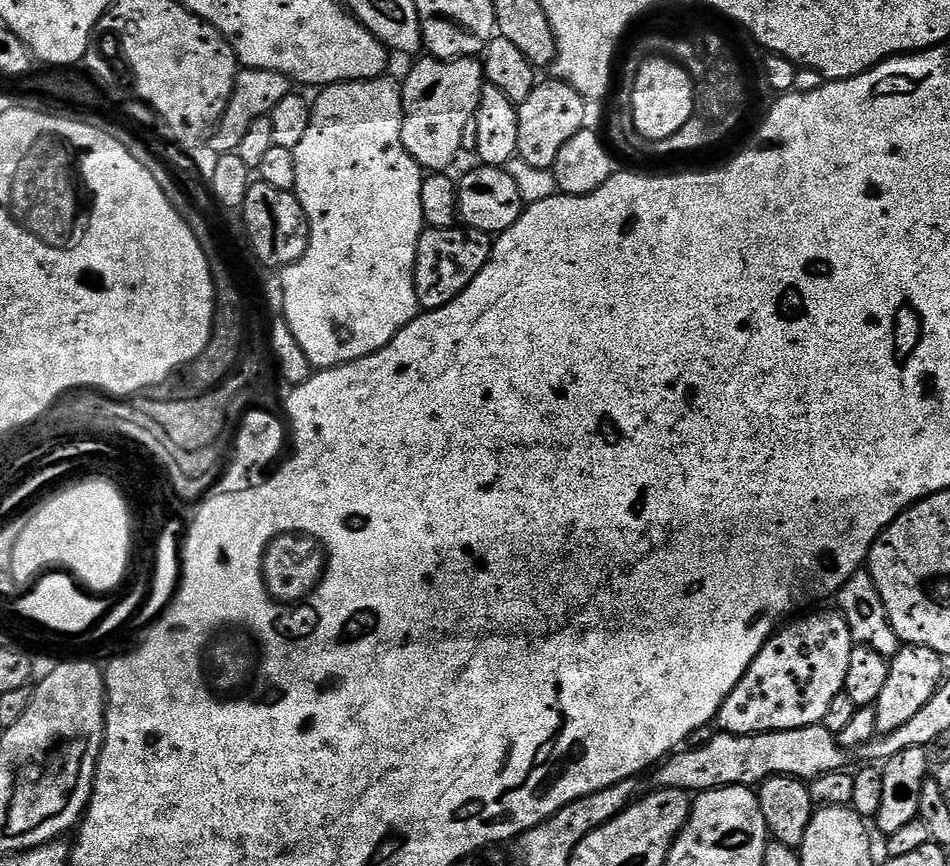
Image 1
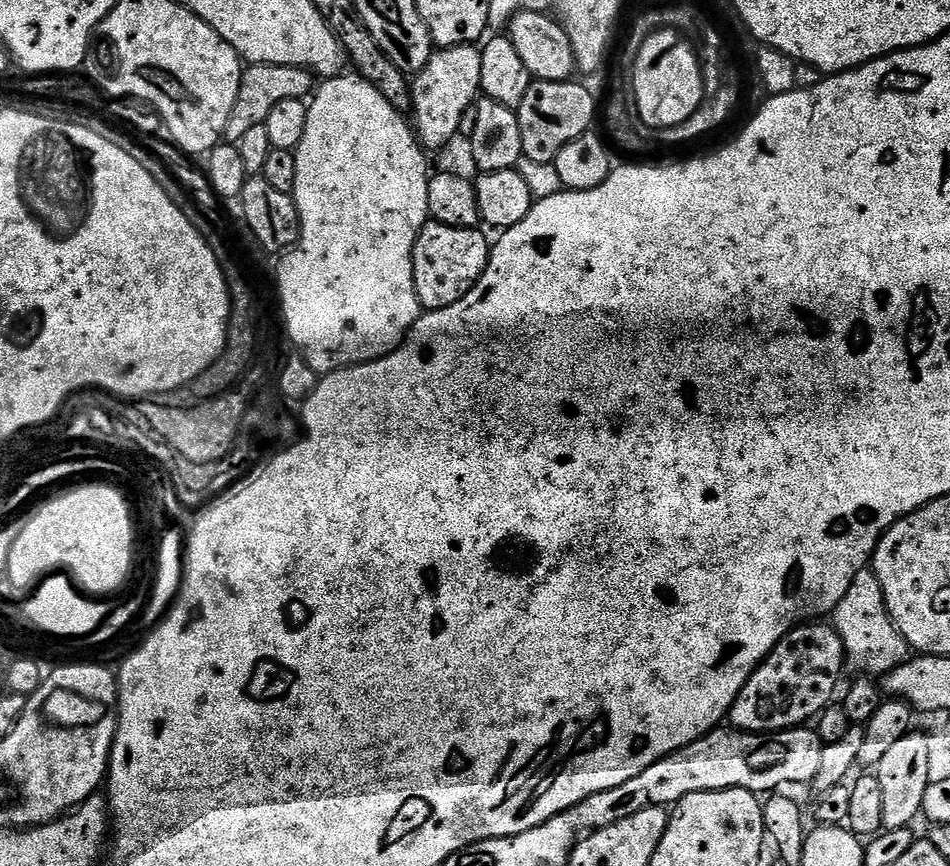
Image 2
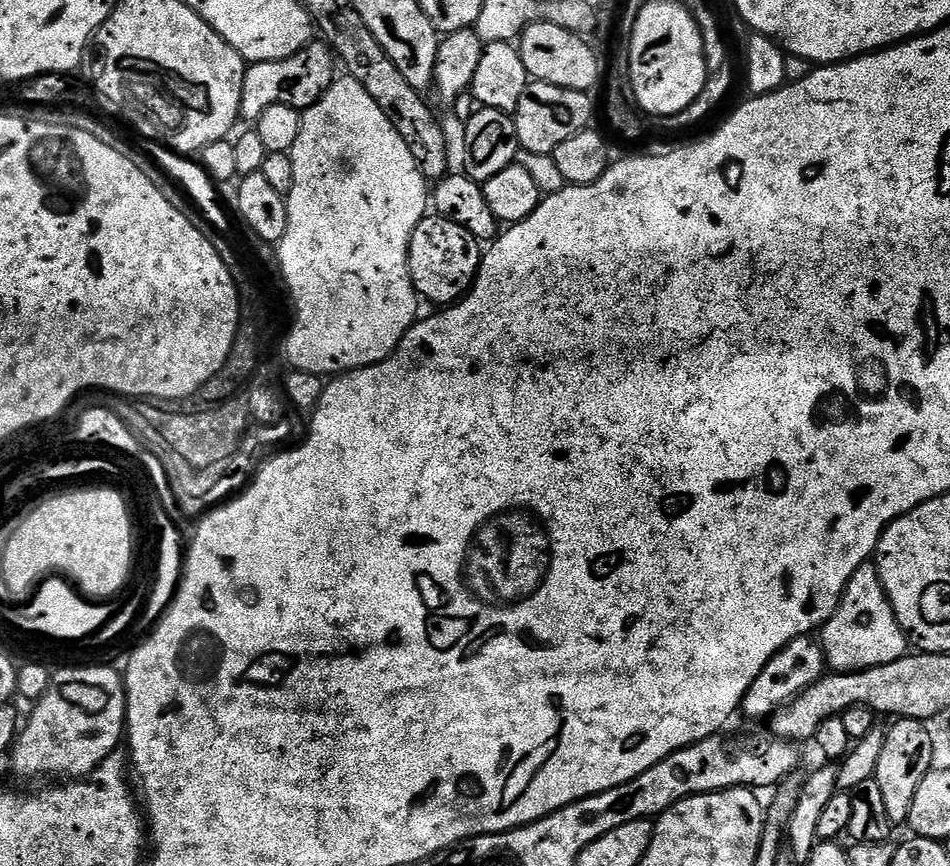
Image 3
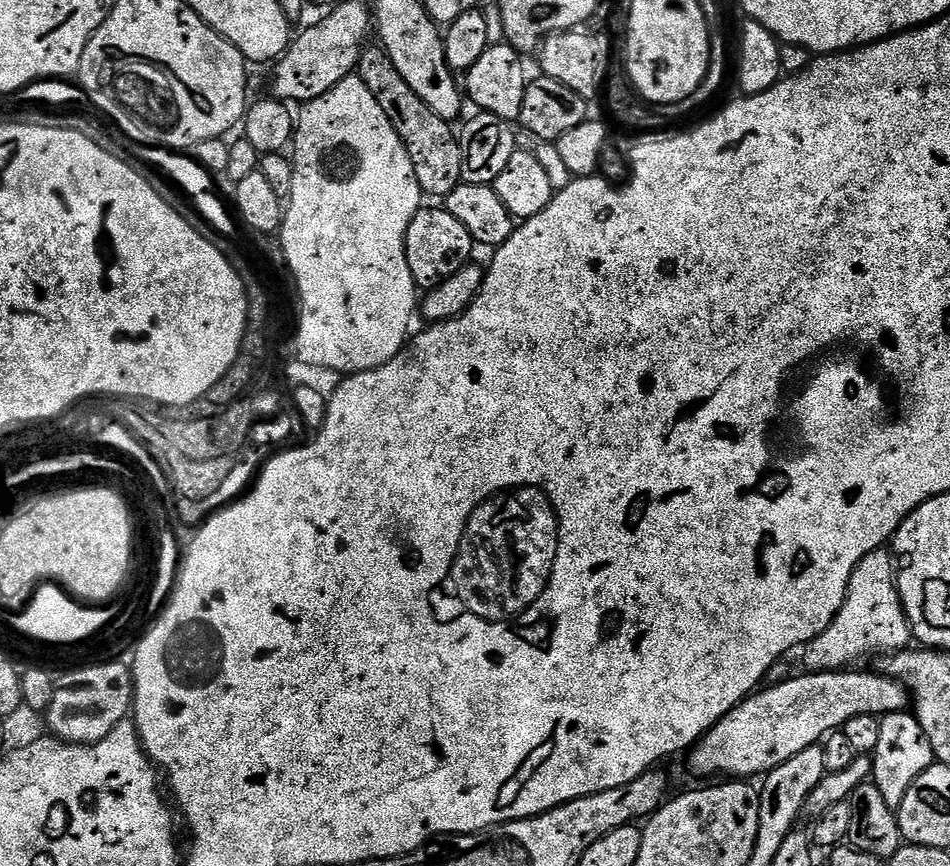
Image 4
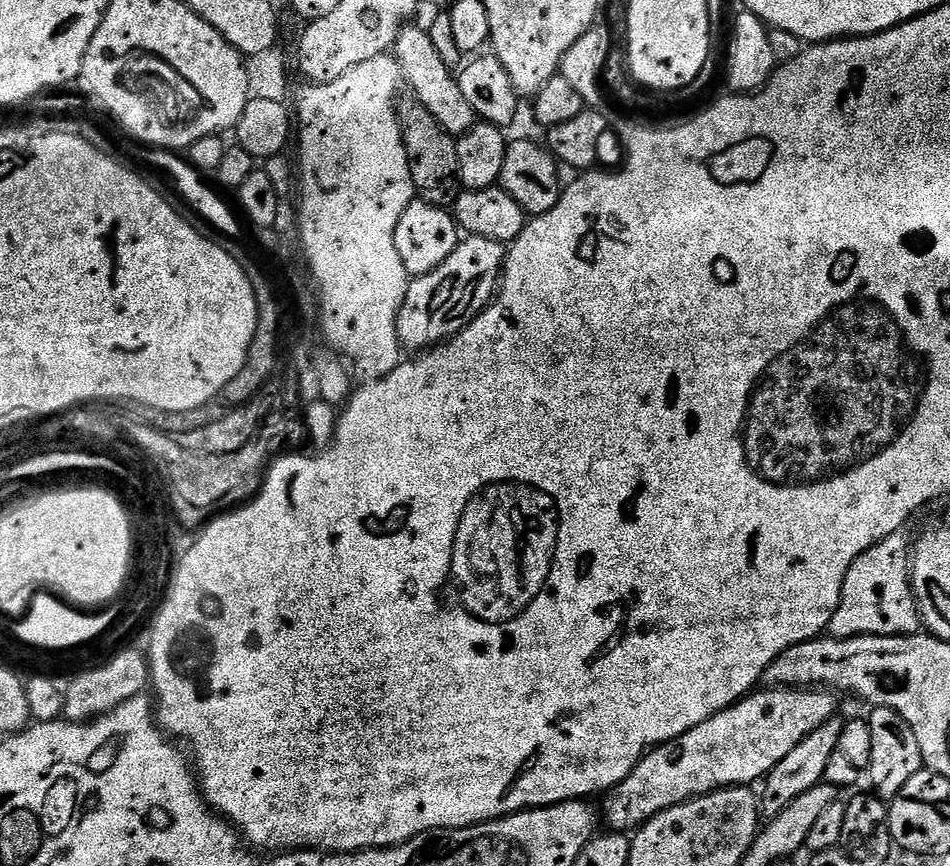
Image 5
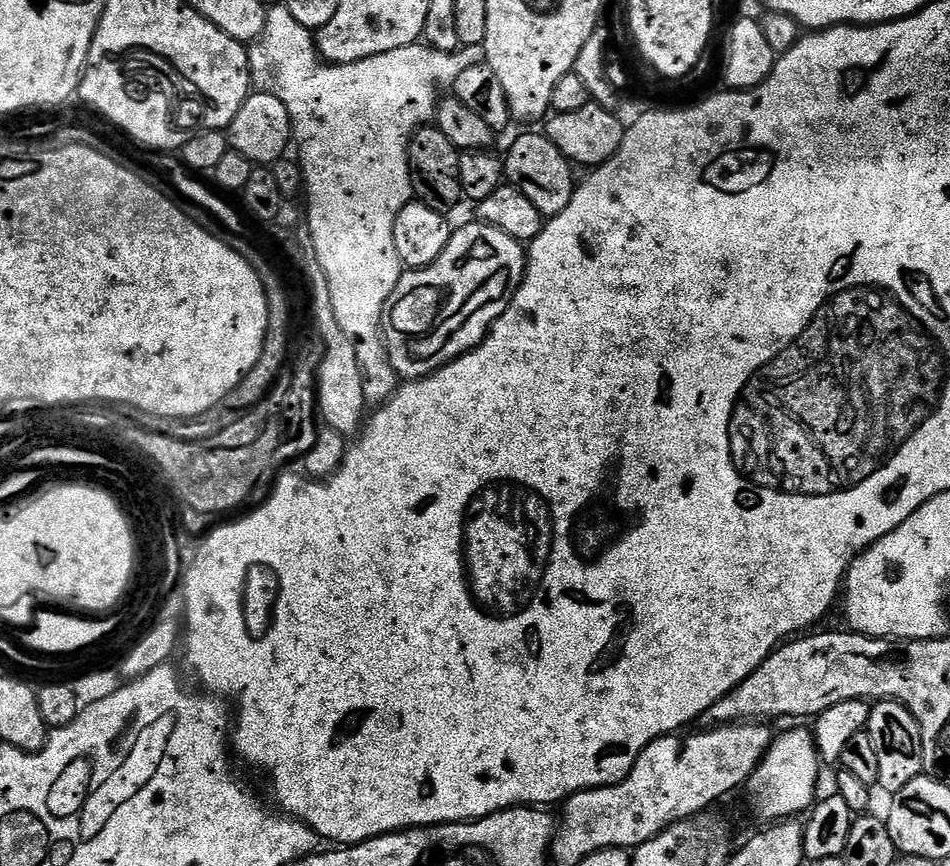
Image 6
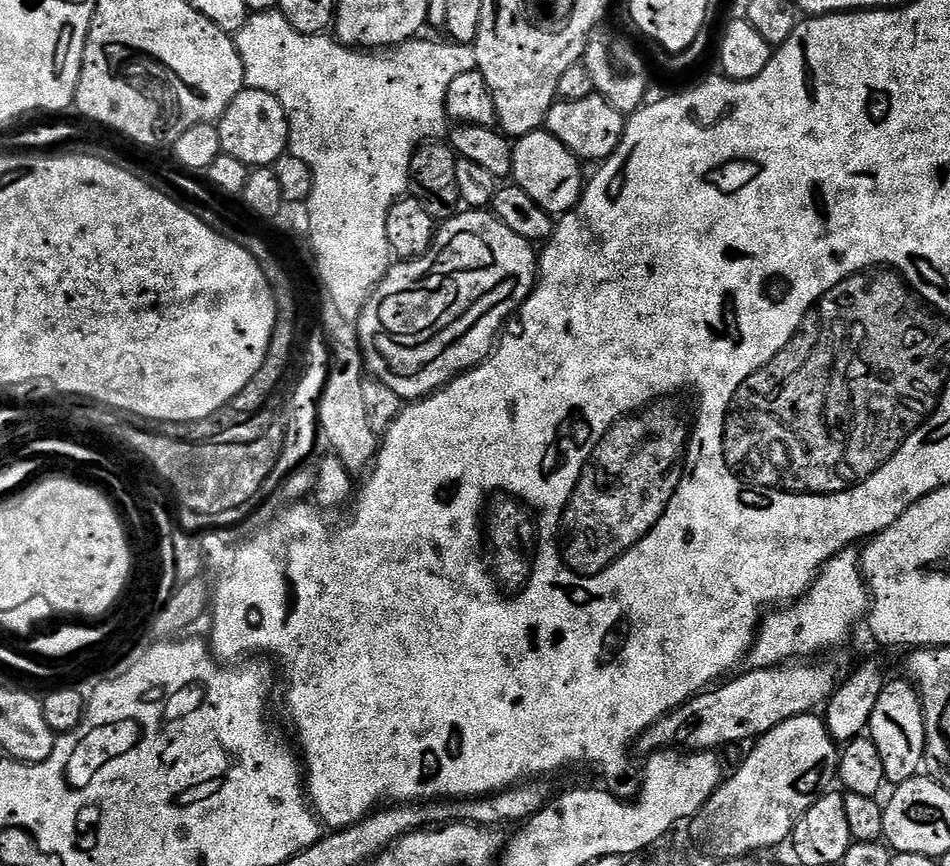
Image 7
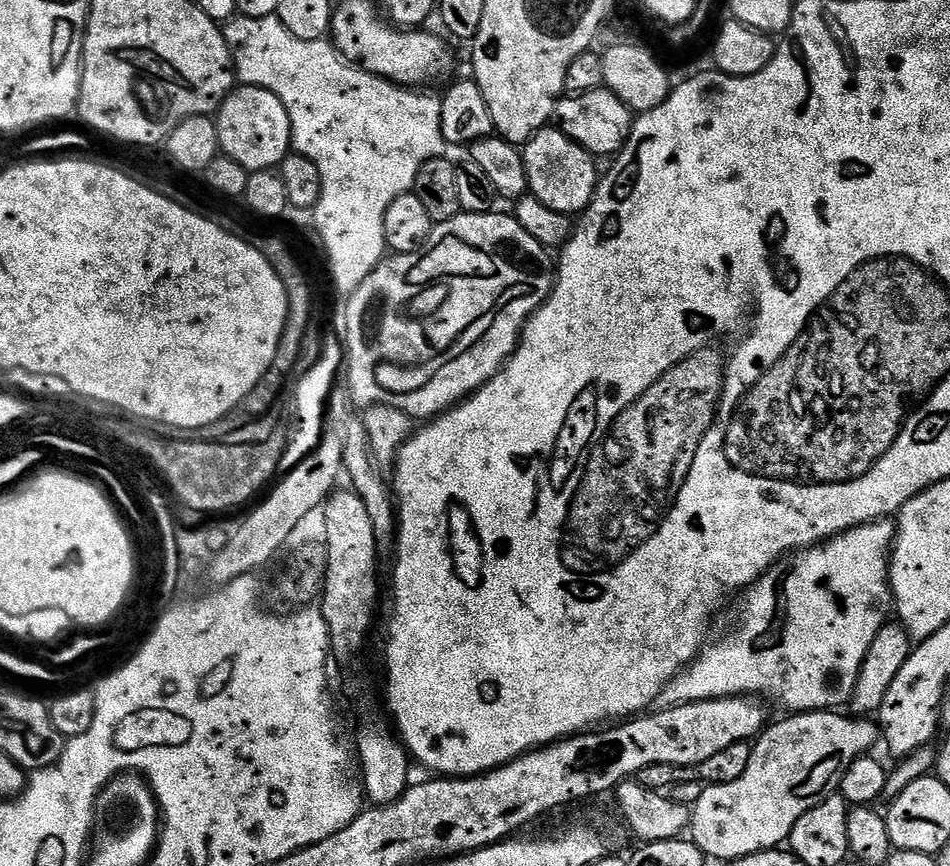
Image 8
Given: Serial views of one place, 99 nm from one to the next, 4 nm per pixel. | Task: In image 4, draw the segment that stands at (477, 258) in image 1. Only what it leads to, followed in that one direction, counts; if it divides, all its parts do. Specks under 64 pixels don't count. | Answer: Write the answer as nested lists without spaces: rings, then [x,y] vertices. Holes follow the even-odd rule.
[[[421,207],[414,214],[410,226],[406,230],[406,262],[410,262],[410,274],[414,274],[417,289],[431,290],[454,278],[473,259],[474,241],[470,230],[450,214],[447,207]]]

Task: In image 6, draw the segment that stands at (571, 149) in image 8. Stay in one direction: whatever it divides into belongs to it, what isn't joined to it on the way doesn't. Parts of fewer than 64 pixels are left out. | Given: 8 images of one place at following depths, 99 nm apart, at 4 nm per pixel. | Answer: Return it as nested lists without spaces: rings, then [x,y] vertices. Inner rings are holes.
[[[539,131],[528,132],[525,136],[520,136],[508,148],[508,153],[503,153],[504,174],[507,183],[513,184],[545,218],[556,216],[566,206],[570,206],[572,192],[577,186],[577,181],[570,178],[572,164],[564,157],[562,150],[550,142],[550,138]]]

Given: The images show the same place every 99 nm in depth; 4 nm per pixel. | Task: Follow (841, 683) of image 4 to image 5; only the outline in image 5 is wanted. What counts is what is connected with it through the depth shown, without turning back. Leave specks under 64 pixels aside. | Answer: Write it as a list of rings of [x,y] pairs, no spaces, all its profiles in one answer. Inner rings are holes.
[[[779,687],[760,691],[753,691],[738,703],[714,714],[706,722],[694,726],[694,730],[665,744],[657,744],[652,751],[646,753],[638,762],[638,766],[632,768],[632,773],[603,797],[605,800],[602,816],[603,819],[604,816],[608,819],[607,827],[624,834],[629,831],[627,828],[639,829],[640,825],[657,816],[662,810],[670,810],[688,800],[716,792],[719,788],[755,785],[755,780],[763,781],[768,773],[774,770],[774,766],[778,766],[778,762],[782,762],[786,754],[790,754],[790,750],[798,746],[798,742],[802,742],[802,738],[814,734],[818,726],[837,715],[837,697],[828,690]]]

